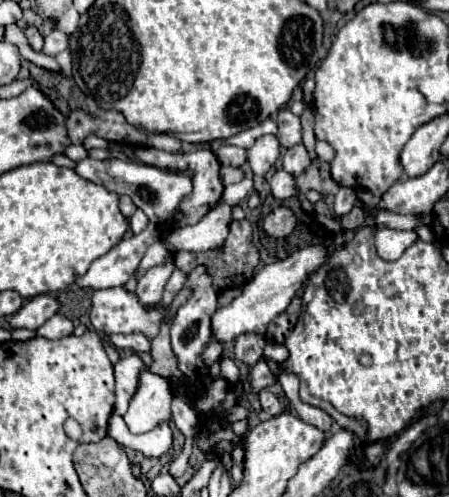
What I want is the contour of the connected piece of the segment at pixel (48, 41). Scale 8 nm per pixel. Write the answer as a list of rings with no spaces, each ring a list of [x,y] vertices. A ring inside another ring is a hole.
[[[55,29],[55,31],[51,31],[49,35],[45,35],[45,45],[43,45],[43,53],[45,55],[57,55],[57,53],[61,53],[63,49],[67,49],[67,43],[69,41],[69,37],[65,35],[65,33],[61,33],[59,29]]]

